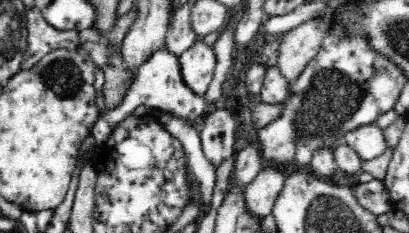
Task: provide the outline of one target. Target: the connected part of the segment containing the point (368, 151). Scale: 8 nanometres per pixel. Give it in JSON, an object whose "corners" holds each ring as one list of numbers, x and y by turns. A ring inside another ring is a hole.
{"corners":[[376,124,364,125,345,134,345,143,355,150,362,161,381,156,387,148,384,130]]}

